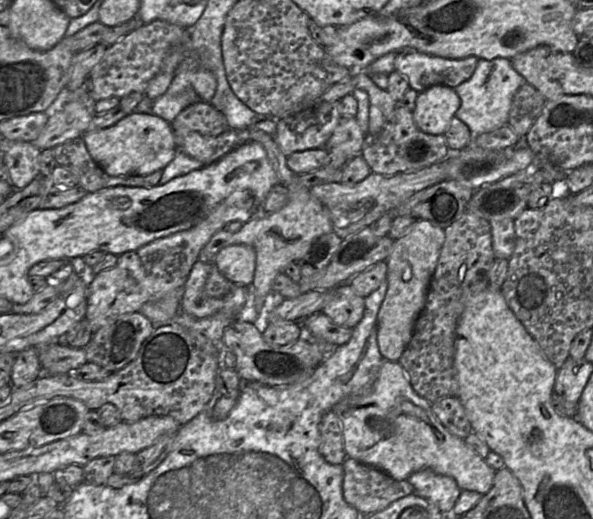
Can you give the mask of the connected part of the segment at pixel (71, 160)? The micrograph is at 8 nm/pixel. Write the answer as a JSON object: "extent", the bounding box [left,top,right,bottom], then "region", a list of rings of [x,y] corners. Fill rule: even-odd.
{"extent":[53,137,163,193],"region":[[[77,137],[53,148],[55,159],[58,165],[71,169],[78,177],[79,186],[87,193],[96,192],[102,188],[115,186],[145,187],[151,188],[159,185],[163,170],[157,170],[148,175],[108,175],[91,157],[83,137]]]}

